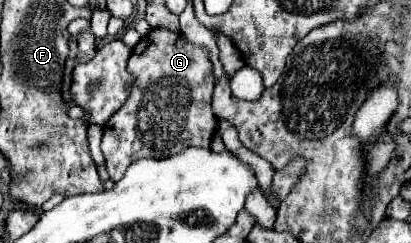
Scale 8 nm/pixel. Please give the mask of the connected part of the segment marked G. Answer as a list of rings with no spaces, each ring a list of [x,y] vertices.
[[[153,28],[133,48],[127,70],[137,76],[133,92],[105,124],[101,142],[113,182],[121,180],[127,166],[139,158],[167,158],[189,146],[209,148],[217,130],[217,118],[211,112],[215,76],[203,48],[191,44],[181,32]]]

